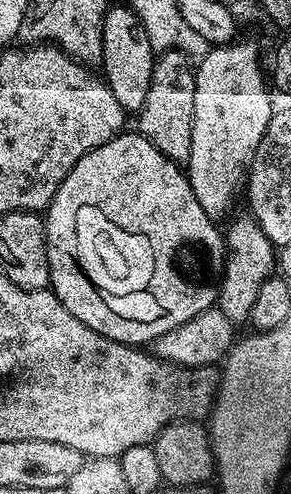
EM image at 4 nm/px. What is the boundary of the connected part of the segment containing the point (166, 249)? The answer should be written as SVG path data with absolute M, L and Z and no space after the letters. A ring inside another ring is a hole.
M123 130L108 142L104 142L104 146L96 146L96 150L84 154L84 158L80 158L80 162L72 166L68 178L64 178L60 190L56 190L50 207L44 213L44 223L50 291L56 294L56 298L60 298L60 302L64 302L64 307L71 314L76 314L76 318L84 322L84 326L96 330L96 334L104 338L131 346L146 346L160 339L164 334L168 334L168 330L176 330L176 326L184 326L184 322L196 318L196 314L213 308L218 303L222 267L226 265L226 238L223 229L221 227L218 229L219 225L216 221L200 207L192 192L187 173L179 165L173 164L164 154L160 154L160 150L156 150L156 146L152 146L152 142L148 142L148 138L144 138L137 130Z

